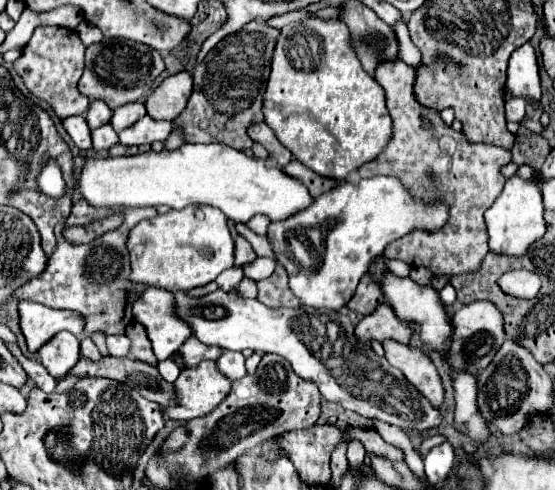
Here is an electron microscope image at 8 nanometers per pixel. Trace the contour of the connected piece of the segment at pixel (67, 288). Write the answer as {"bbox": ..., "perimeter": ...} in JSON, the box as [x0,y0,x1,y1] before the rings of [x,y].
{"bbox":[16,200,158,336],"perimeter":[[[84,200],[76,202],[72,206],[72,214],[68,216],[68,222],[64,224],[58,224],[54,228],[56,238],[58,238],[58,246],[52,254],[52,258],[48,258],[48,266],[46,270],[38,276],[38,278],[32,278],[28,284],[24,284],[20,290],[16,290],[16,298],[18,300],[32,300],[32,302],[40,302],[44,306],[50,306],[50,308],[68,308],[68,310],[76,310],[80,312],[84,318],[86,318],[86,336],[90,336],[92,332],[96,330],[102,330],[106,334],[124,334],[126,332],[126,326],[132,322],[132,310],[128,310],[128,306],[144,294],[144,290],[148,286],[144,284],[132,284],[130,280],[130,254],[128,254],[128,232],[142,220],[148,220],[148,218],[156,218],[158,212],[156,208],[144,208],[144,210],[122,210],[124,214],[124,222],[120,228],[116,230],[110,230],[98,238],[94,238],[92,242],[88,244],[72,244],[64,238],[64,230],[66,228],[72,228],[72,226],[88,226],[96,220],[96,210],[92,210],[90,206],[86,206]]]}

